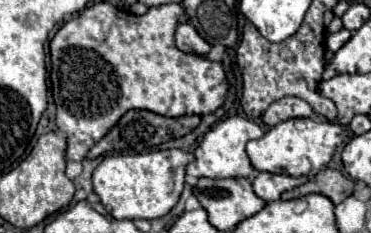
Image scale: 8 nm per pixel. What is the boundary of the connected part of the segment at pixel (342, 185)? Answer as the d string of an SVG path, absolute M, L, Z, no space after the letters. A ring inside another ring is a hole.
M322 169L322 173L316 173L308 183L300 185L298 189L282 193L282 199L296 199L308 193L322 193L334 201L334 205L342 203L346 197L354 193L354 181L344 177L338 169Z

